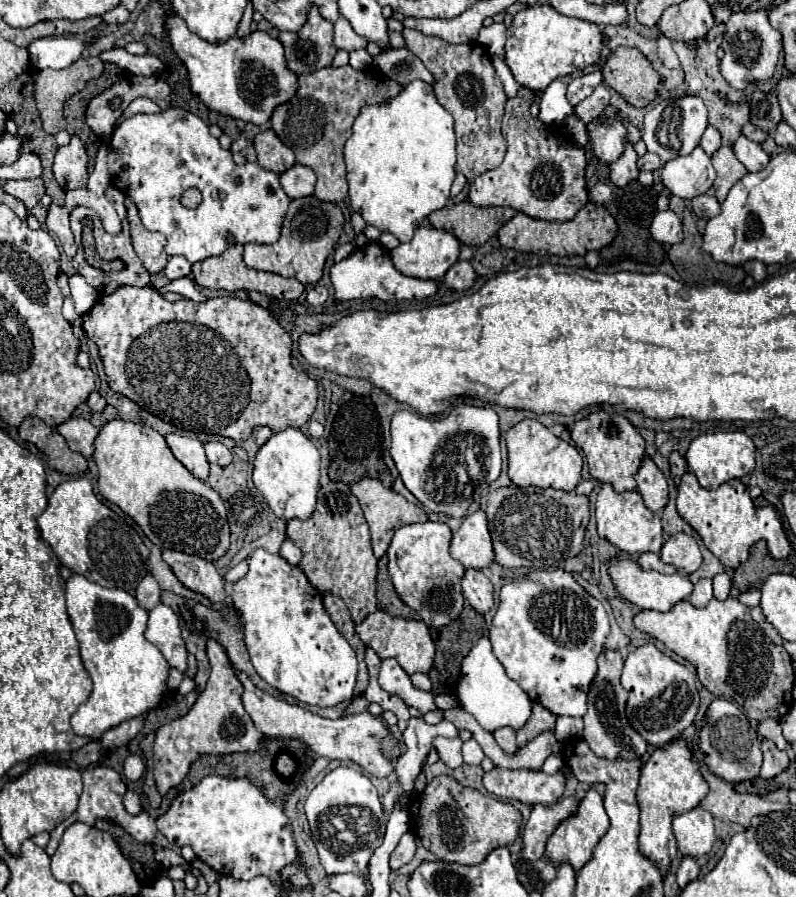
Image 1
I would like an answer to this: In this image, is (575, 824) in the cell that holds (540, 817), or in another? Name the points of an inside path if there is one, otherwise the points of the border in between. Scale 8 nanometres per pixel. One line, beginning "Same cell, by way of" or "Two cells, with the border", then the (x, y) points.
Two cells, with the border (545, 856), (546, 843), (550, 835), (552, 835), (556, 827), (564, 819), (567, 819), (576, 812), (579, 800)

